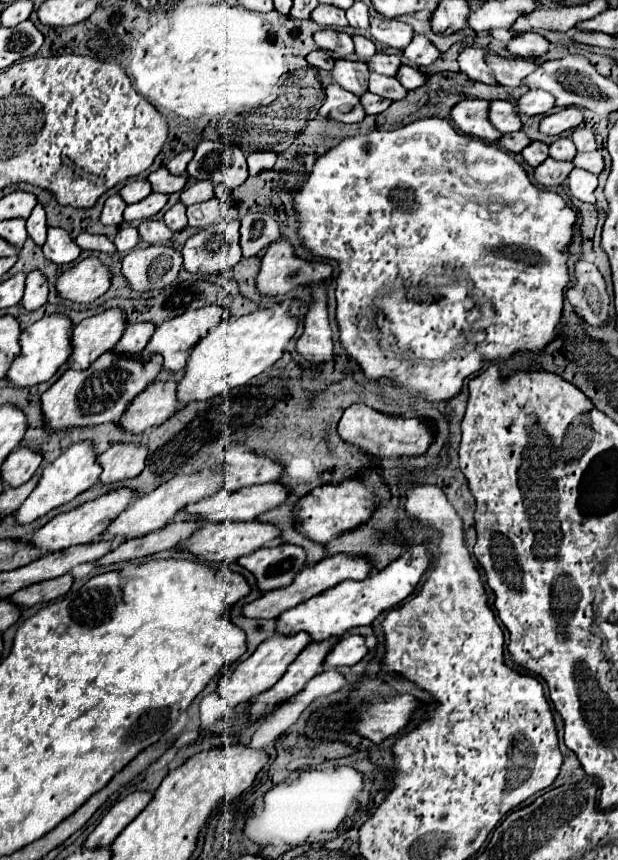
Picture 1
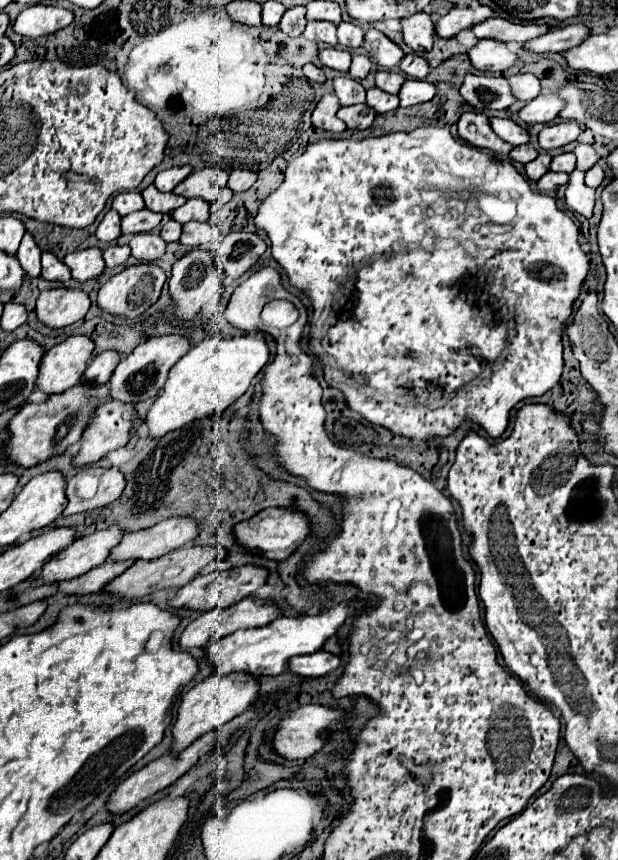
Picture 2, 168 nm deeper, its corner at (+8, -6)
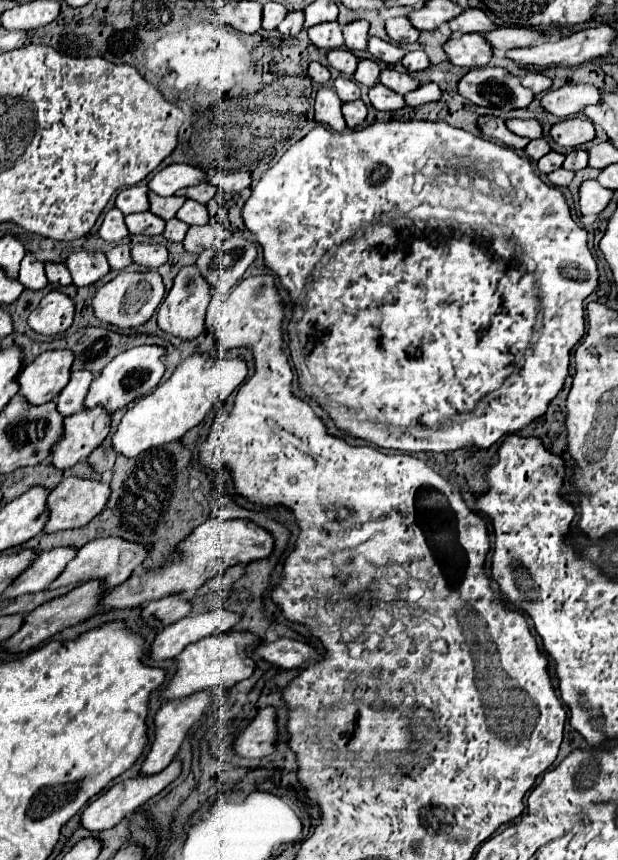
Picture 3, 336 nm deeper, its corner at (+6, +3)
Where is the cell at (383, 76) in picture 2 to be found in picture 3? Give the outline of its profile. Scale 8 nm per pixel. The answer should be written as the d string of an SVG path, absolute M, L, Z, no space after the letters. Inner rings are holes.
M384 68L382 76L380 76L380 82L384 86L388 86L390 90L398 92L398 94L406 94L406 92L410 92L410 90L414 90L414 88L420 86L420 82L416 82L410 74L396 72L394 68Z

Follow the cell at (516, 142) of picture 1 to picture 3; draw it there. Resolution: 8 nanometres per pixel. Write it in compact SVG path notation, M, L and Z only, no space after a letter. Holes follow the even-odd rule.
M540 138L540 140L532 140L532 142L524 148L526 156L530 156L532 160L540 160L540 158L546 156L550 150L552 150L552 148L550 148L550 144L548 144L544 138Z

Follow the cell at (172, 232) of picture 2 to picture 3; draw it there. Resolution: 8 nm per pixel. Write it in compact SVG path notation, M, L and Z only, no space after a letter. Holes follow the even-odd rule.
M172 218L166 222L166 230L164 230L164 238L170 242L182 242L186 236L188 226L182 224L178 218Z

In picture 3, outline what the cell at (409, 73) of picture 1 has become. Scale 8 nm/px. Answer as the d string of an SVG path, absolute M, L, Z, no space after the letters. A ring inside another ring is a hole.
M422 84L418 90L406 94L406 104L412 108L418 108L428 102L440 102L442 90L436 84Z

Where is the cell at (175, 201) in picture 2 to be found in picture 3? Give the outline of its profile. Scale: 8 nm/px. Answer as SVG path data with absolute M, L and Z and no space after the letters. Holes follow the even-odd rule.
M150 192L150 212L164 218L164 220L172 220L178 212L178 208L184 204L186 200L182 200L180 196L170 196L170 198L162 198L154 192Z

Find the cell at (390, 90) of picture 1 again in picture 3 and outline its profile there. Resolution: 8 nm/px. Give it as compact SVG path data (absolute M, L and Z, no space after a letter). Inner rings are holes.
M376 84L374 88L370 88L368 96L370 96L372 106L374 106L376 110L382 110L382 112L388 112L388 110L394 112L394 110L400 110L400 108L406 106L404 96L392 92L392 90L386 88L384 84Z

